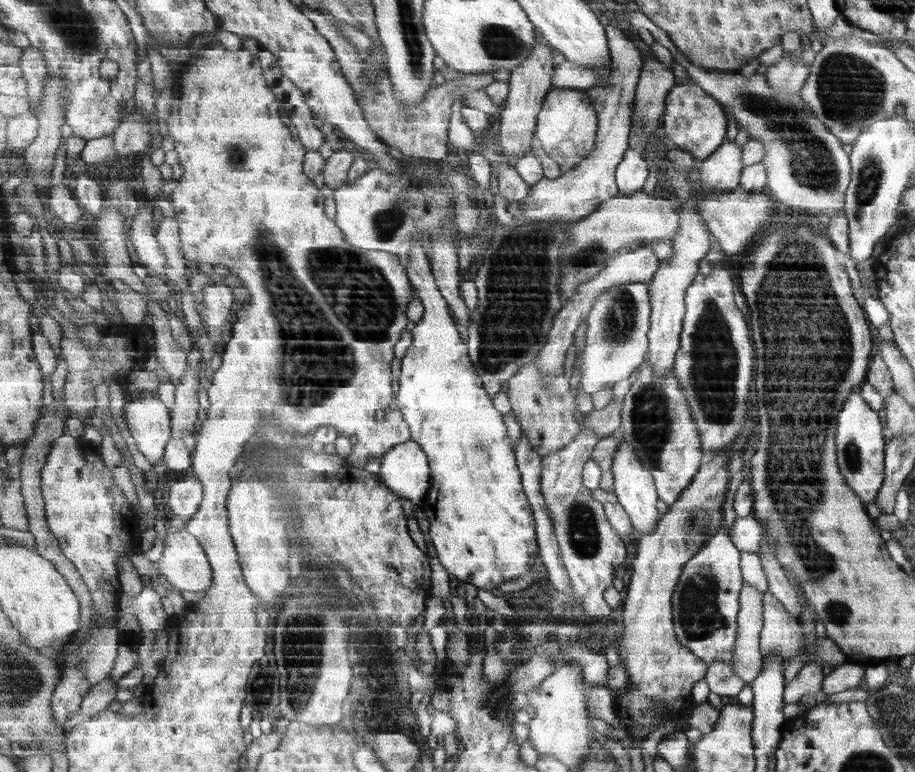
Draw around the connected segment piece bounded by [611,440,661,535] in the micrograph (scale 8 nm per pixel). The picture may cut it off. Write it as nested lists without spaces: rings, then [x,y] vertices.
[[[621,440],[621,446],[615,454],[611,472],[614,474],[615,494],[618,497],[618,503],[623,506],[627,515],[630,516],[636,532],[641,532],[642,535],[651,534],[658,527],[658,522],[661,520],[661,515],[657,510],[657,502],[659,502],[660,497],[658,496],[658,488],[654,477],[643,466],[643,462],[639,460],[639,456],[633,450],[631,444]]]

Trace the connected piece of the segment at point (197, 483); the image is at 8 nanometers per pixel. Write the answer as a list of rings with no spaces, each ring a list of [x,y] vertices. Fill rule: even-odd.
[[[197,476],[191,479],[175,481],[169,488],[169,497],[165,501],[169,515],[179,516],[188,523],[200,510],[204,500],[204,486]]]

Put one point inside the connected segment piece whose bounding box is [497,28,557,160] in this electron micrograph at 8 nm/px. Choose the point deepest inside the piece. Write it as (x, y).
(530, 82)

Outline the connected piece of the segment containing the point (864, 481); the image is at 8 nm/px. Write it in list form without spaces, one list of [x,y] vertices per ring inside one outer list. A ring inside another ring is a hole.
[[[857,391],[847,396],[836,416],[834,444],[837,467],[849,490],[870,510],[875,506],[883,478],[885,442],[881,430],[877,413],[865,404],[862,396]]]

